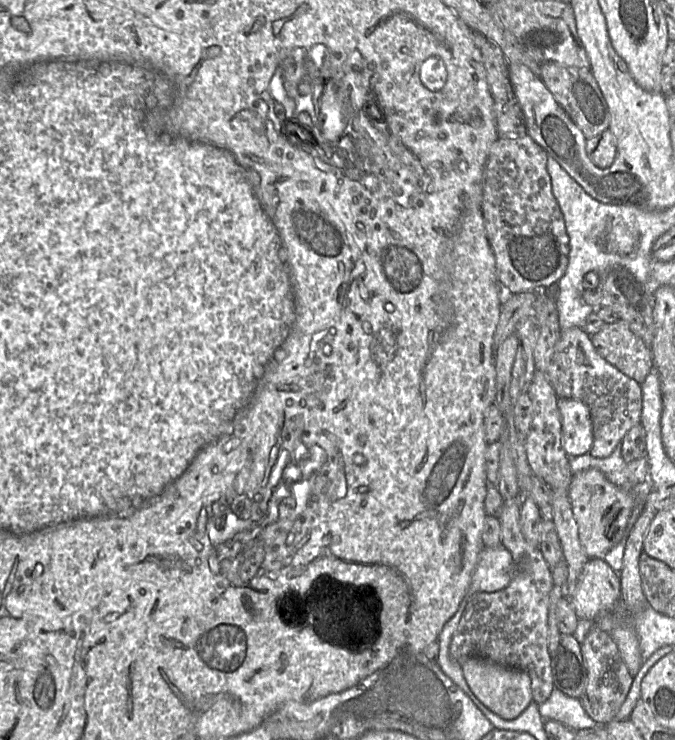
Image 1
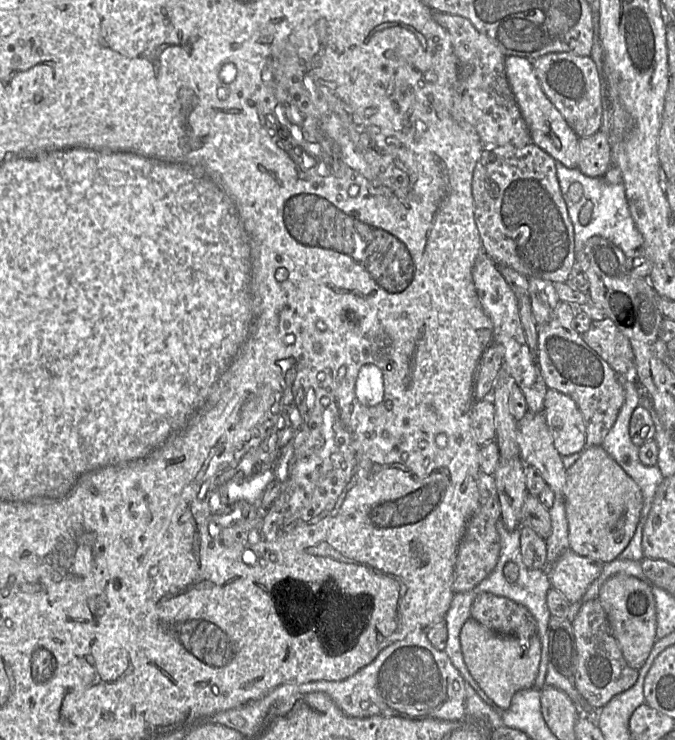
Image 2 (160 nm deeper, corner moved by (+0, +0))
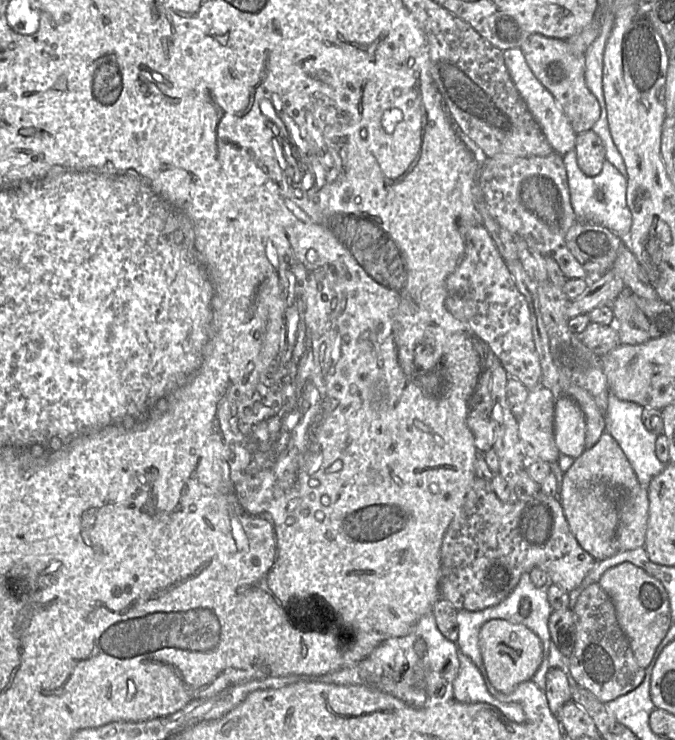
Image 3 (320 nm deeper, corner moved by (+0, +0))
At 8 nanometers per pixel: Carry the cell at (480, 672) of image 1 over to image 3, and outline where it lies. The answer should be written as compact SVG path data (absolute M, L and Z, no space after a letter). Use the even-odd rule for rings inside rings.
M503 619L489 620L481 627L479 648L489 681L502 693L510 693L520 683L531 680L543 660L539 637L525 625Z

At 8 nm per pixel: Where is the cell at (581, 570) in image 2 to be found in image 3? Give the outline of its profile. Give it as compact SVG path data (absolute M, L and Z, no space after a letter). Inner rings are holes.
M475 477L460 510L447 528L441 545L440 557L440 596L447 600L457 611L480 611L485 608L498 605L513 591L518 584L521 575L527 572L529 573L534 567L544 570L549 576L550 583L558 585L561 589L569 593L581 584L583 579L596 563L596 560L579 545L572 534L558 497L548 496L540 491L534 496L517 497L517 500L514 502L502 502L493 492L490 482L481 479L480 477Z

